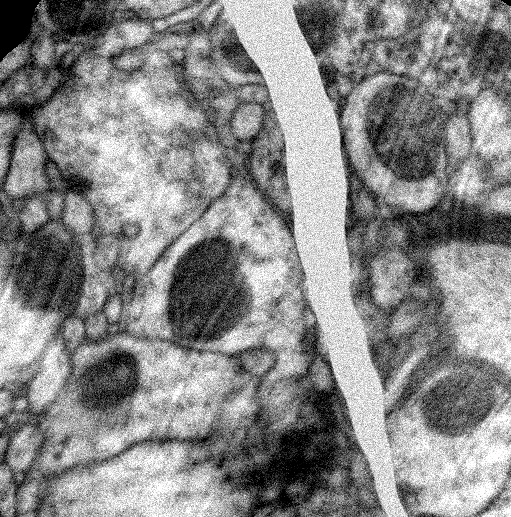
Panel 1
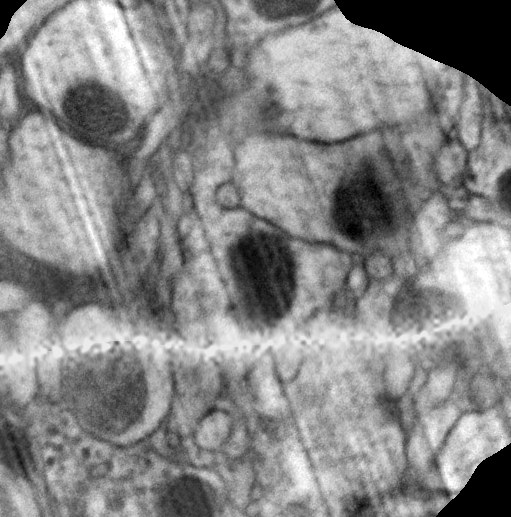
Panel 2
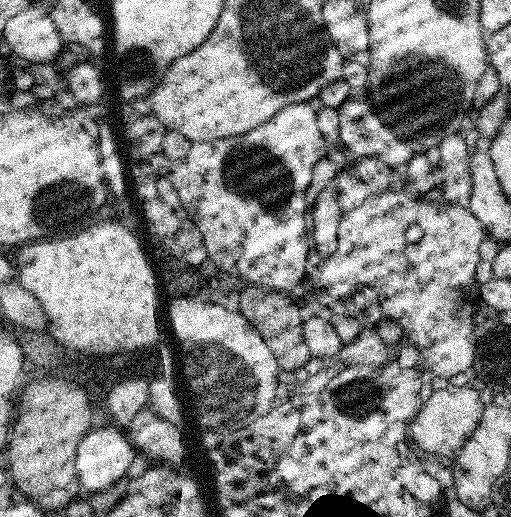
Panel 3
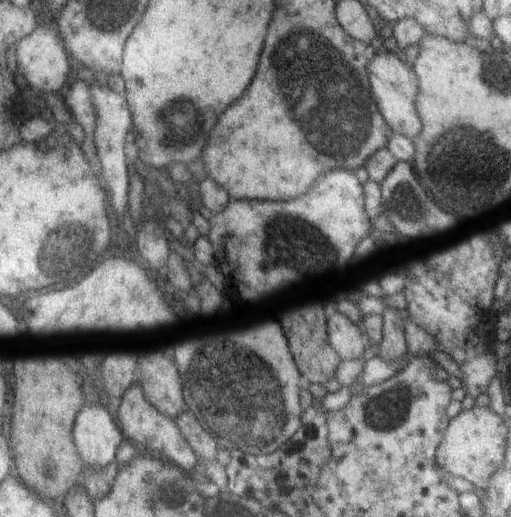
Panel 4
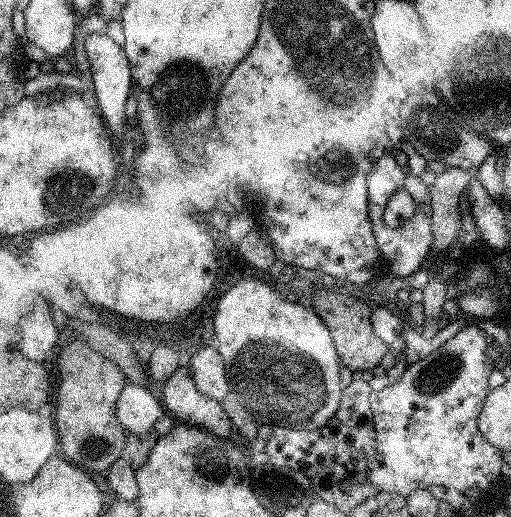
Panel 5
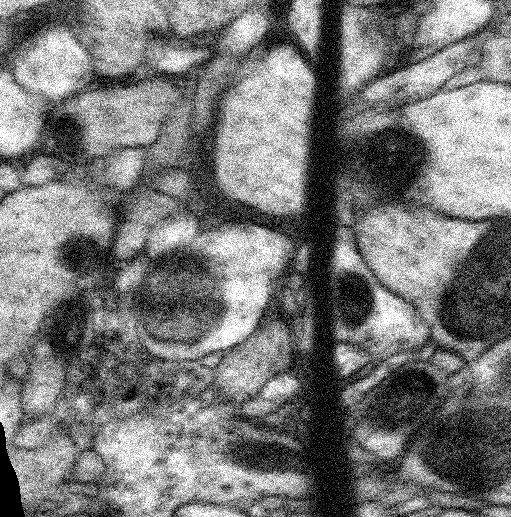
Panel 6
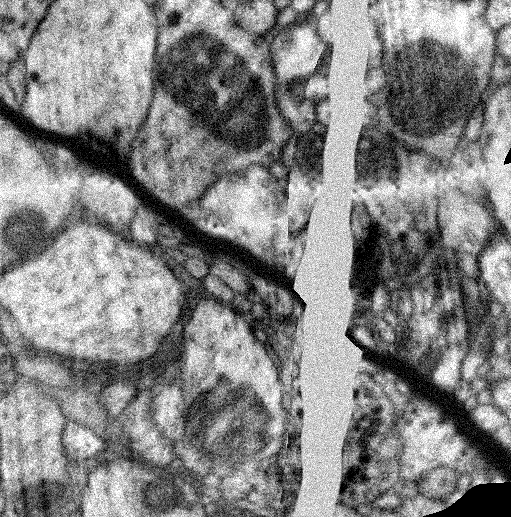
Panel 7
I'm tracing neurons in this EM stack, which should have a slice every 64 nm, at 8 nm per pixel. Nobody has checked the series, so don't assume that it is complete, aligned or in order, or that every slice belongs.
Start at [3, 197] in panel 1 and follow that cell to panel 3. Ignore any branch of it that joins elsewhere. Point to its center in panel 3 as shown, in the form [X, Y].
[491, 118]

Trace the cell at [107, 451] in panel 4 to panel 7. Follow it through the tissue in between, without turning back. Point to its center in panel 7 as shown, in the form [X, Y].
[81, 443]

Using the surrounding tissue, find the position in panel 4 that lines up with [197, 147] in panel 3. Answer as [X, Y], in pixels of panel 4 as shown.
[233, 204]

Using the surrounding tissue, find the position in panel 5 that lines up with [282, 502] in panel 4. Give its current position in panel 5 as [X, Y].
[322, 473]

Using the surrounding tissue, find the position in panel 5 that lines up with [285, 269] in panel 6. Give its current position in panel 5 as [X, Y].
[273, 280]

